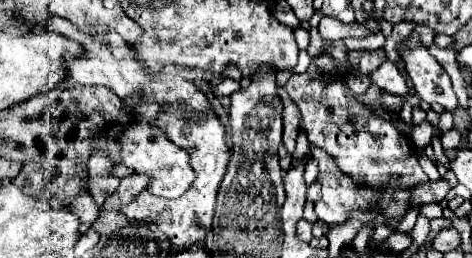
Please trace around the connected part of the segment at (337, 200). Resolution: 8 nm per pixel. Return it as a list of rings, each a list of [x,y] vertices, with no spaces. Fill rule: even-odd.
[[[308,145],[312,159],[318,161],[318,183],[322,183],[322,197],[314,203],[314,211],[324,223],[344,223],[346,213],[352,209],[368,211],[374,209],[376,189],[368,189],[364,185],[356,185],[352,179],[344,177],[334,165],[334,159],[326,155],[326,151]]]

